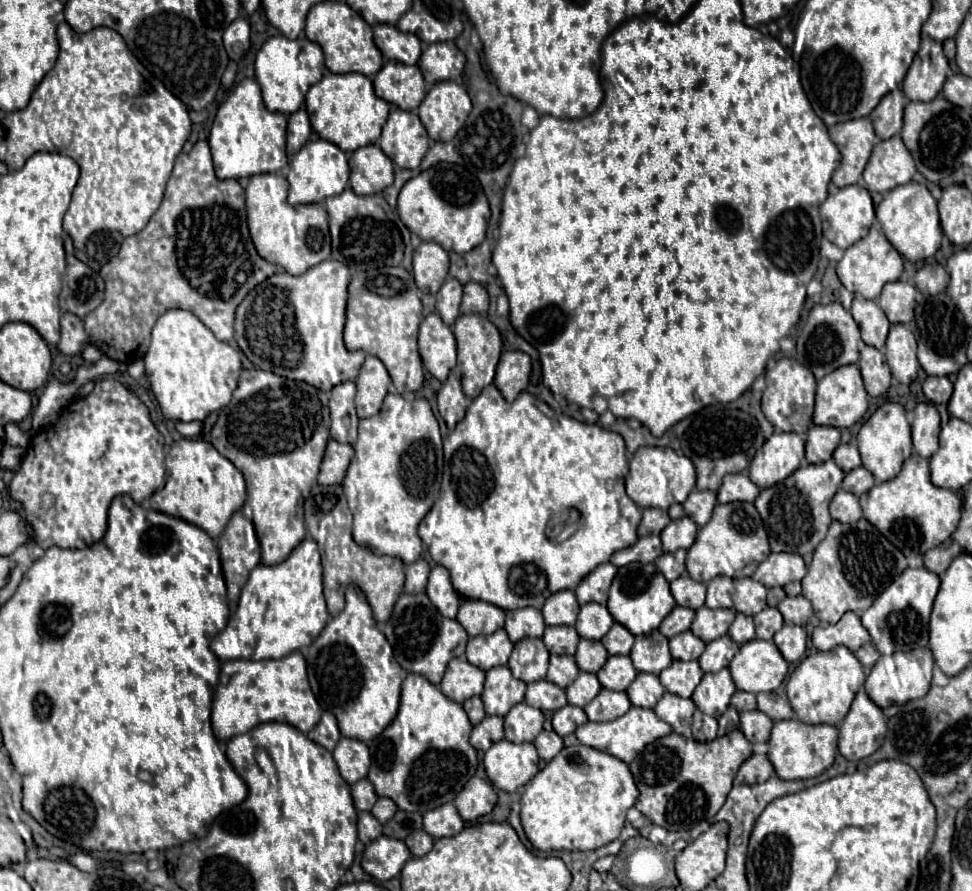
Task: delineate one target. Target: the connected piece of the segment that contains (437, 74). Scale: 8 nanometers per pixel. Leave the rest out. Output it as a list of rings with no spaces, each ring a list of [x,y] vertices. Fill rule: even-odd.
[[[452,41],[431,43],[417,63],[429,85],[445,79],[459,79],[465,64],[464,54]]]

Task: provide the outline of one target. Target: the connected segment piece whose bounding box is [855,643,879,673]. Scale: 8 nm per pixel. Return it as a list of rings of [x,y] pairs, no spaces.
[[[865,643],[855,655],[857,655],[857,659],[861,661],[861,665],[865,667],[865,673],[869,673],[871,667],[873,667],[873,663],[879,659],[879,651],[877,651],[871,643]]]

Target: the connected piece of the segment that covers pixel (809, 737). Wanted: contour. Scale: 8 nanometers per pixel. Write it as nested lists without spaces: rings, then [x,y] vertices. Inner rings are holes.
[[[799,719],[777,721],[769,739],[769,761],[781,779],[809,779],[821,775],[833,765],[837,753],[837,727],[833,725],[807,725]]]

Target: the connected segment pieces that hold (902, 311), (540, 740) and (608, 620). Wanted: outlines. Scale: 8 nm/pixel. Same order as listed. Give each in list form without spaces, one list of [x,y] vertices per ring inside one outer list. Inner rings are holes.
[[[893,281],[883,287],[879,297],[879,307],[885,311],[891,323],[909,323],[915,311],[917,289],[911,283]]]
[[[541,731],[533,743],[539,757],[545,761],[551,761],[563,749],[563,739],[555,731]]]
[[[587,603],[579,611],[579,619],[577,619],[575,629],[585,639],[601,639],[613,623],[615,621],[613,621],[613,617],[605,605]]]

